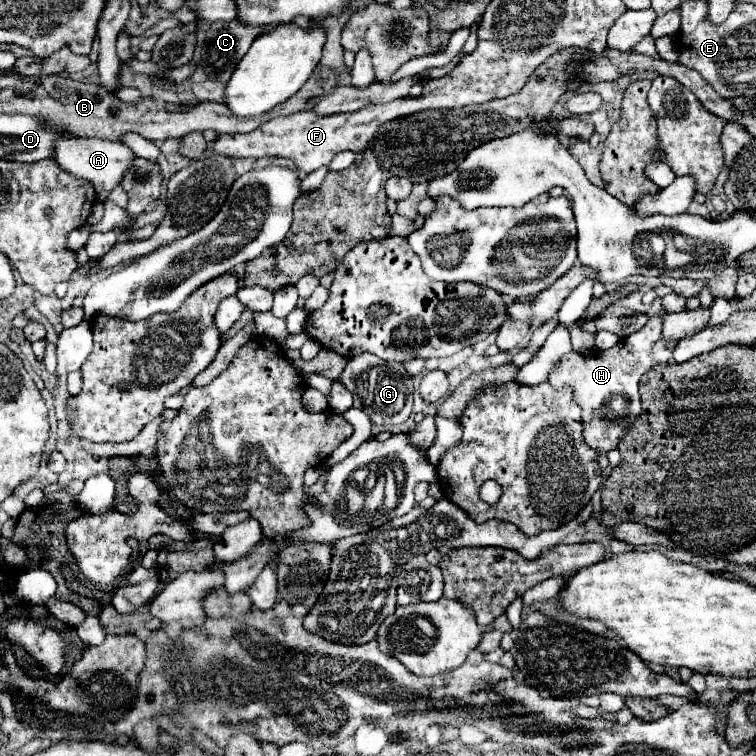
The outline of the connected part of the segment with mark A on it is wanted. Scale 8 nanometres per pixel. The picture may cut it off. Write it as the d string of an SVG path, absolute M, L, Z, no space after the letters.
M96 138L58 140L56 154L54 154L54 162L60 164L60 168L64 168L66 172L70 172L78 178L86 178L88 182L94 184L94 188L98 190L100 202L104 202L108 198L108 194L122 182L122 176L126 176L126 172L132 168L134 158L136 158L136 154L128 146L124 146L122 142L96 140Z

